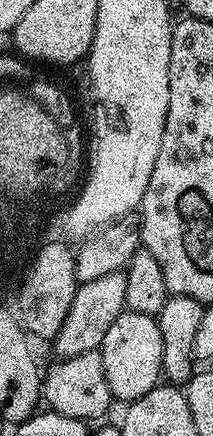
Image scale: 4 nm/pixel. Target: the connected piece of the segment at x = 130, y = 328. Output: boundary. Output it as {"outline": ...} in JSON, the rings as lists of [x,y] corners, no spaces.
{"outline":[[[124,310],[109,332],[105,332],[105,340],[101,347],[105,364],[105,380],[109,382],[109,392],[116,403],[130,404],[136,402],[145,392],[160,385],[163,373],[163,345],[161,330],[155,318],[145,316],[141,312]]]}

